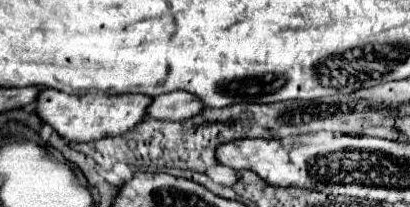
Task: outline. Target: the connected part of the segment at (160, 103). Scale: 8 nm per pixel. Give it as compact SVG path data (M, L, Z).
M173 91L165 95L153 97L147 107L147 117L165 119L165 121L183 121L201 111L201 103L193 99L193 95L185 95L185 91Z

